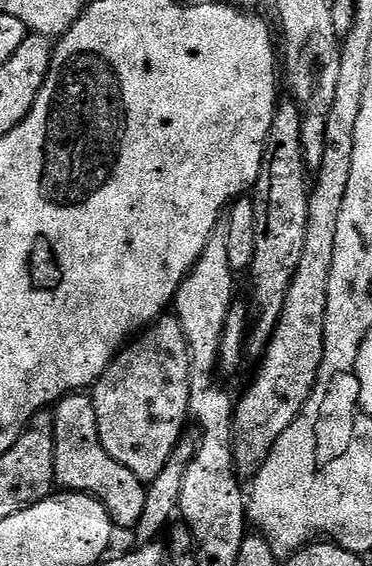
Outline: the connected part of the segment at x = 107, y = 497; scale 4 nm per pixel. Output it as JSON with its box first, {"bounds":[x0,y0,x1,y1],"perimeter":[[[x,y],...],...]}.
{"bounds":[54,392,147,530],"perimeter":[[[72,392],[54,405],[55,413],[55,483],[69,492],[83,492],[102,502],[116,529],[134,530],[145,514],[147,485],[121,462],[109,458],[97,430],[97,410],[90,395]]]}

